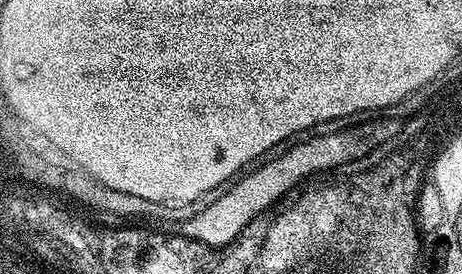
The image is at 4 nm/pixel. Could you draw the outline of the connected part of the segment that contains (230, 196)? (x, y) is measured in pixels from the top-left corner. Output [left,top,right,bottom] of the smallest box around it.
[182,123,396,247]

